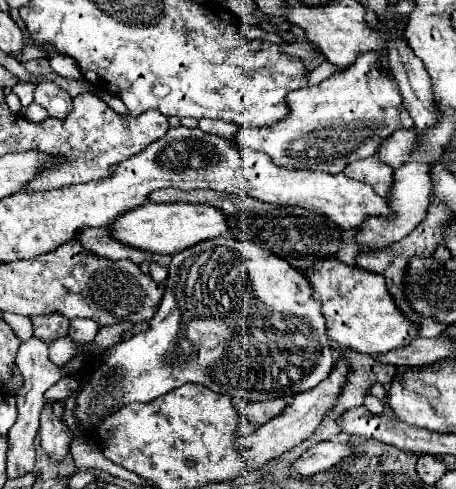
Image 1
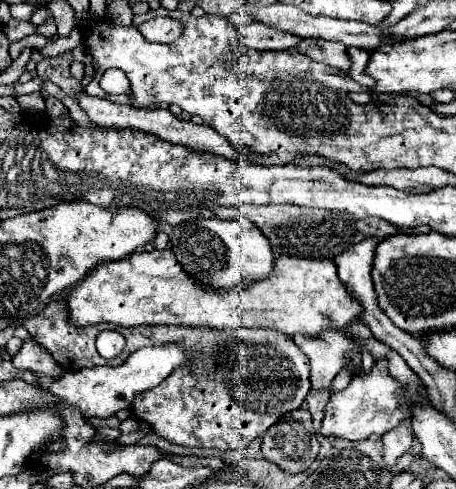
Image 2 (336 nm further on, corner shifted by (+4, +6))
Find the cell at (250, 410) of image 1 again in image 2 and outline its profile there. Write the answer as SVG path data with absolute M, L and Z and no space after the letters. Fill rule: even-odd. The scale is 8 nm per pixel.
M296 409L284 415L262 437L262 455L288 473L306 471L316 459L318 449L320 445L312 427L312 417L304 409ZM288 431L292 431L292 435Z

